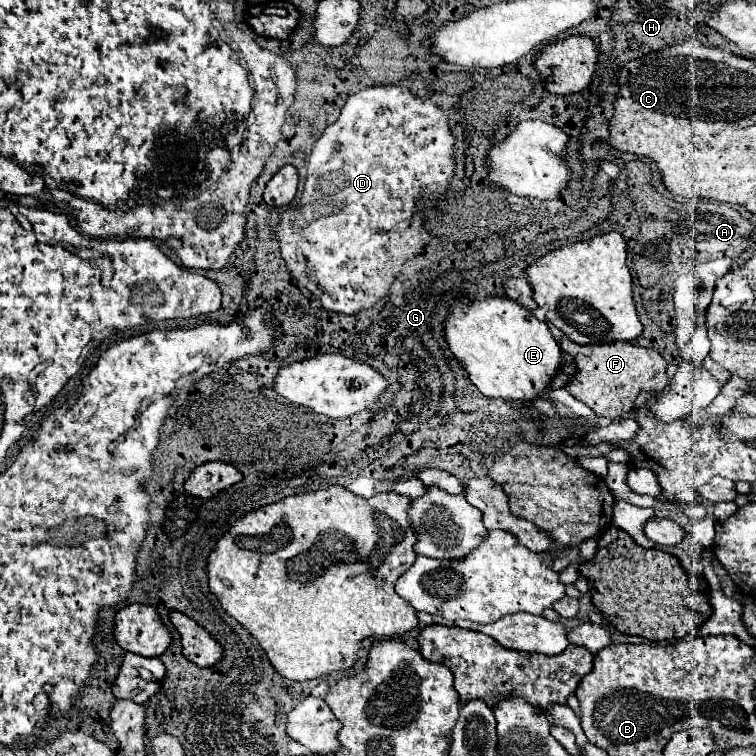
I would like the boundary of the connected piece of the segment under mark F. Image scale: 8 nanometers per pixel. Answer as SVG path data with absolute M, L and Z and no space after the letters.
M566 336L560 340L562 352L568 352L578 366L578 374L566 386L566 390L586 406L590 406L596 416L608 418L610 422L622 420L636 410L636 398L640 392L650 392L654 398L662 396L670 388L668 362L658 350L642 348L630 342L614 344L586 344L580 346Z

